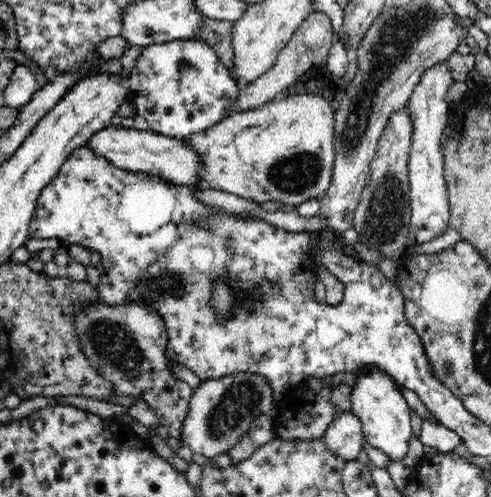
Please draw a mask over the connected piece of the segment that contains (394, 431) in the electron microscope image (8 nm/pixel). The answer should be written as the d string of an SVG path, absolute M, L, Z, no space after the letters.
M368 365L355 372L357 383L351 392L351 414L362 423L362 436L374 448L379 448L392 462L402 462L408 454L412 436L410 407L402 397L402 387L379 366Z

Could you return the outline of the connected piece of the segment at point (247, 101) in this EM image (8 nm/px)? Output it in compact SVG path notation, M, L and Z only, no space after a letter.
M314 12L308 16L281 50L270 70L253 80L252 83L240 88L240 94L238 94L238 98L234 102L234 108L232 108L234 112L239 113L258 108L266 104L266 102L279 97L281 92L284 92L290 84L294 84L299 76L307 73L312 67L325 67L328 52L330 52L331 38L334 34L328 15L323 12Z

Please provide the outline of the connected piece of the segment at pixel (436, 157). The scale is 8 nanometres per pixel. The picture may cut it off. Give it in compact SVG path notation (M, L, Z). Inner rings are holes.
M448 63L426 70L422 80L410 95L407 104L411 120L412 144L409 152L409 187L411 198L411 219L409 241L412 247L430 242L447 231L449 226L449 192L445 179L443 152L440 136L446 126L449 103L446 92L453 83Z

